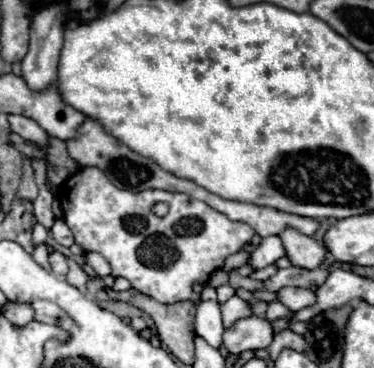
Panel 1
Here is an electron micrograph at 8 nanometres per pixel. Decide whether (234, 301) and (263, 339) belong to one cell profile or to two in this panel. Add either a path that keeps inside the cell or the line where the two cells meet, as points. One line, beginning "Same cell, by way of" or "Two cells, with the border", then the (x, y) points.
Two cells, with the border (225, 327), (230, 327), (230, 325), (235, 324), (237, 320), (252, 315)

